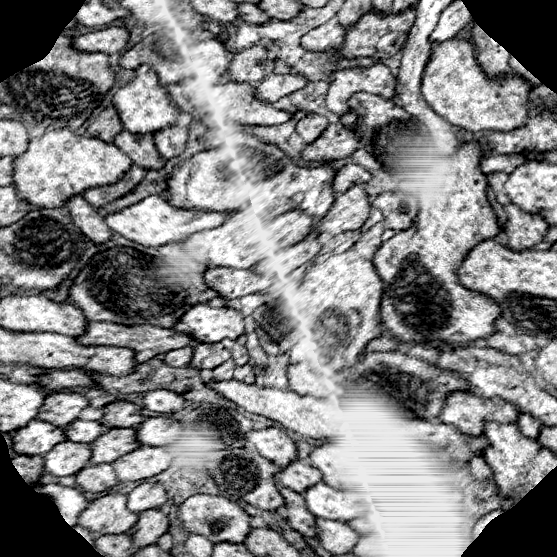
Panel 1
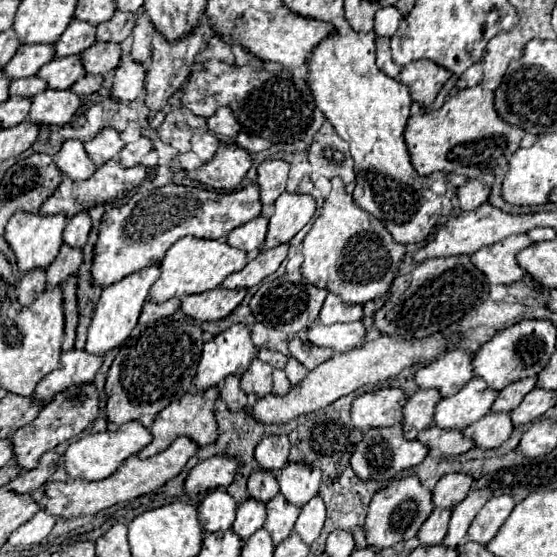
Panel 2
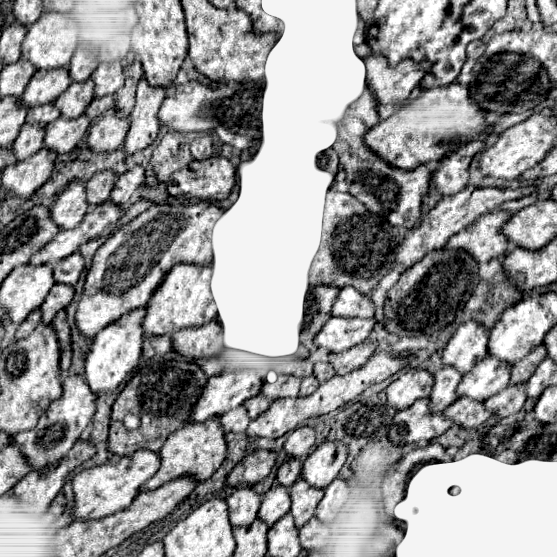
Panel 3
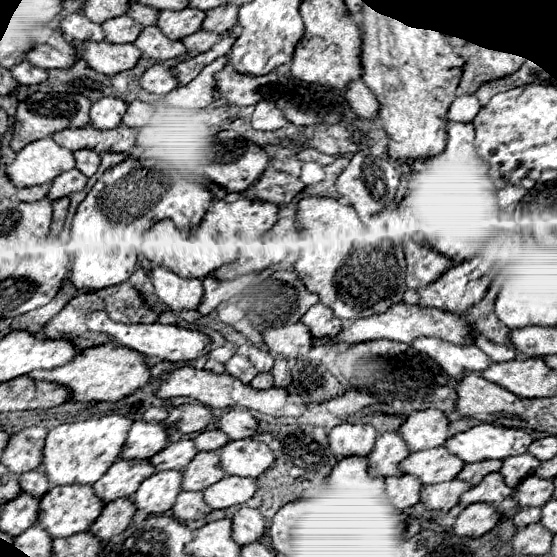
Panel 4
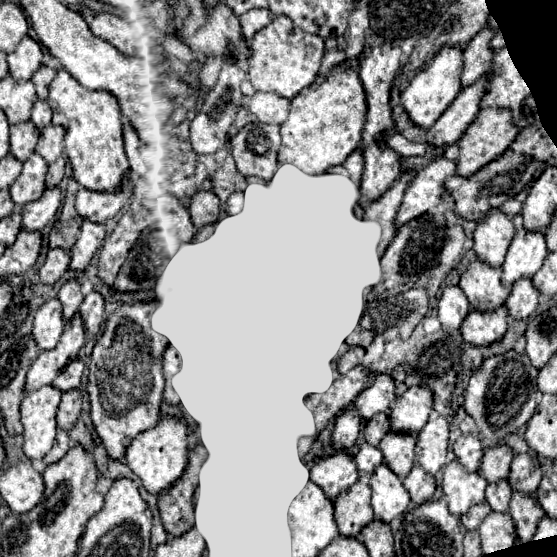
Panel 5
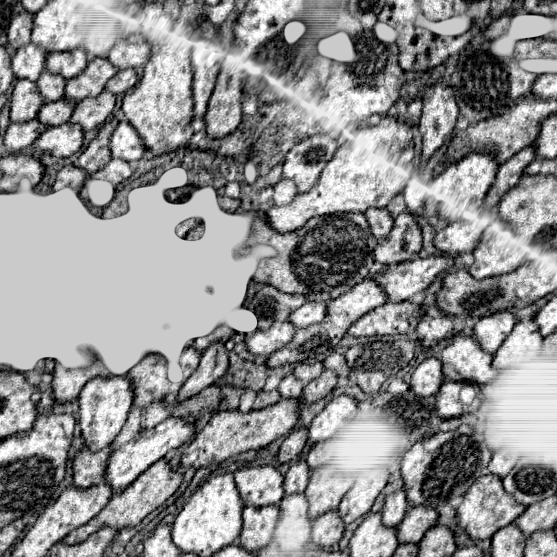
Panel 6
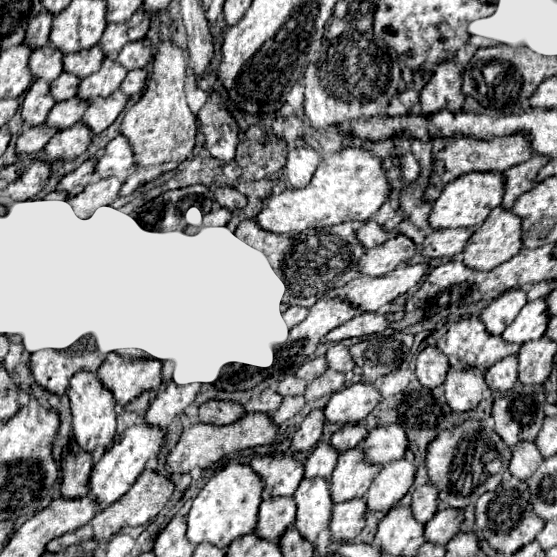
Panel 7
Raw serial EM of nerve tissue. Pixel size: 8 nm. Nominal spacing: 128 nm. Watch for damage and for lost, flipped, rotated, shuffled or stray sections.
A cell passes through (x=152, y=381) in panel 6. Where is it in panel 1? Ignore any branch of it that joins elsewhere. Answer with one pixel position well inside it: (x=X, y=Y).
(x=233, y=284)

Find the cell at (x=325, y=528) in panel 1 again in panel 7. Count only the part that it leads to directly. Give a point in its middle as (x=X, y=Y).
(x=535, y=359)

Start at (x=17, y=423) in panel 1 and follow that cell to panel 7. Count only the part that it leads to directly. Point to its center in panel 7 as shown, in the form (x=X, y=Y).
(x=225, y=509)

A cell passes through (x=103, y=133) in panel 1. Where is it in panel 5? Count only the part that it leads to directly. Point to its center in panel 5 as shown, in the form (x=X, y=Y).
(x=79, y=433)

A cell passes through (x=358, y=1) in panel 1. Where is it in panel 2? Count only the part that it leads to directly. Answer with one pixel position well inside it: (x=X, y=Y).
(x=142, y=37)

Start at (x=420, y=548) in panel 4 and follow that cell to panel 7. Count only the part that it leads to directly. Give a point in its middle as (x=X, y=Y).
(x=556, y=432)

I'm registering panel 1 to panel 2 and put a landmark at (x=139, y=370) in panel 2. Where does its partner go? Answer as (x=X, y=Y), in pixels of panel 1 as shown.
(x=112, y=276)

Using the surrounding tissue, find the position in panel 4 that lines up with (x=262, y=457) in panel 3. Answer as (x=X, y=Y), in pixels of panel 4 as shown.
(x=183, y=413)

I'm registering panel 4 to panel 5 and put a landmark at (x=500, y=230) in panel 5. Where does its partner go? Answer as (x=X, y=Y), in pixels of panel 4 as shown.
(x=453, y=430)

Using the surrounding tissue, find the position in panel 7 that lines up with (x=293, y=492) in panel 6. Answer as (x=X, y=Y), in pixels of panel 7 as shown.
(x=307, y=485)

